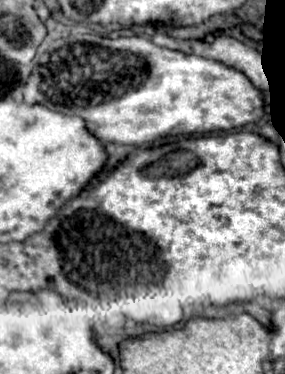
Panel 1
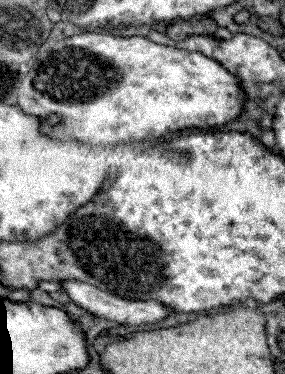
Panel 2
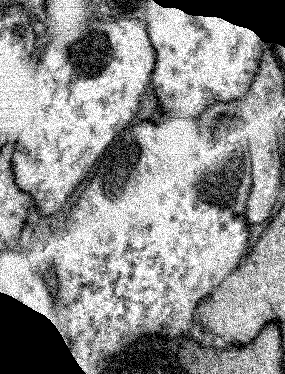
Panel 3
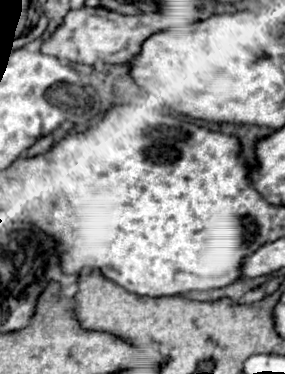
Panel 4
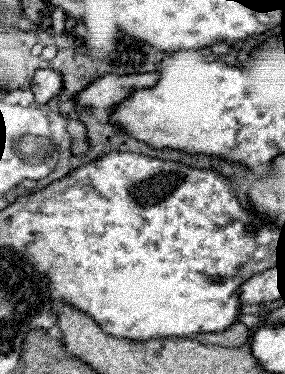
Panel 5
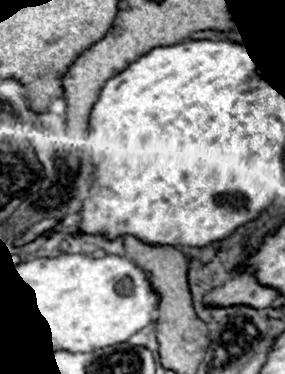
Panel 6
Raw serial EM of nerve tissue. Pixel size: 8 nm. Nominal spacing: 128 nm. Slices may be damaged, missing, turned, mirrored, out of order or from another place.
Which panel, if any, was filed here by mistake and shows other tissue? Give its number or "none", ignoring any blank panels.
none

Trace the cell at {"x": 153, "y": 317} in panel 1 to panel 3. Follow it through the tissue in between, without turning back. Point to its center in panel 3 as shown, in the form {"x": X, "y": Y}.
{"x": 265, "y": 154}

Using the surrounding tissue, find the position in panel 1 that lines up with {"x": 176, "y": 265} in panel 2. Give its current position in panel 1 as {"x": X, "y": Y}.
{"x": 148, "y": 265}

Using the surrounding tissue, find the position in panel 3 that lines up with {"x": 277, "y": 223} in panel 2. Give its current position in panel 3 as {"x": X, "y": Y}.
{"x": 112, "y": 310}

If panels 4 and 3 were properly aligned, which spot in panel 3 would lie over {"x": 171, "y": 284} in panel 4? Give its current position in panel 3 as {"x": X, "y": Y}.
{"x": 245, "y": 227}

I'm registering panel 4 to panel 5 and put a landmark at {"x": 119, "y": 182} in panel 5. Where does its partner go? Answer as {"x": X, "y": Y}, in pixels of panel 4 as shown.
{"x": 149, "y": 140}

